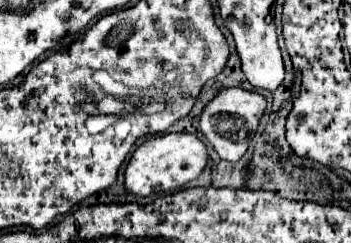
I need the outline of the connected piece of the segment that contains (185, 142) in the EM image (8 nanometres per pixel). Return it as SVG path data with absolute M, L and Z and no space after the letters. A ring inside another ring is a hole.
M170 132L164 136L154 136L144 144L140 144L132 154L124 174L126 190L134 196L150 196L158 186L160 188L164 186L164 192L182 188L184 184L200 176L206 162L208 162L208 150L196 134Z

